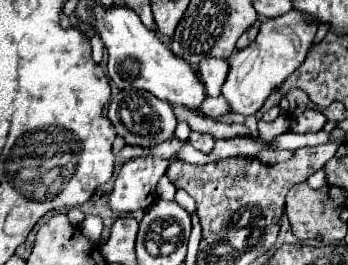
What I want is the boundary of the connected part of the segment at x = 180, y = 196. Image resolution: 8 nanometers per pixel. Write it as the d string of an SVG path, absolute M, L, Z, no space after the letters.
M178 189L175 193L174 200L183 207L188 213L195 212L195 201L184 190Z

